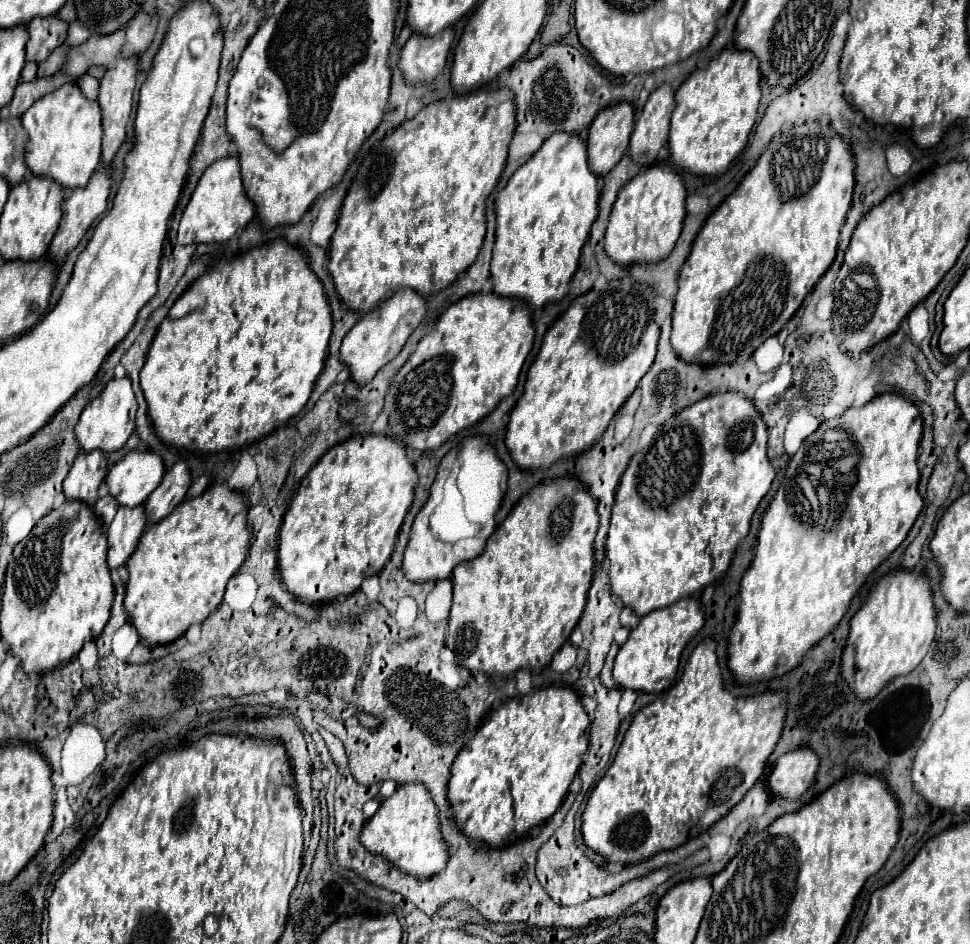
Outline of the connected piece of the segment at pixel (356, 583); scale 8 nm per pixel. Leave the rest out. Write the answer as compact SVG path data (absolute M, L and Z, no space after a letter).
M386 434L350 438L330 448L330 452L326 452L326 456L322 456L322 460L318 460L318 464L302 480L298 494L282 520L278 572L286 590L308 604L330 602L338 596L356 592L368 576L378 574L388 562L398 530L412 504L416 484L418 474L406 454L406 448Z

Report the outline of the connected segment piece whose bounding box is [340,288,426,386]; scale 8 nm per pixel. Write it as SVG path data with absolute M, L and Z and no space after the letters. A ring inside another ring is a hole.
M406 288L396 292L388 302L384 302L372 314L362 316L354 324L354 328L344 336L340 348L340 362L348 366L350 378L360 386L370 382L384 364L388 364L400 354L402 346L406 344L408 336L416 330L416 326L422 322L424 314L426 314L424 298L418 296L414 290Z

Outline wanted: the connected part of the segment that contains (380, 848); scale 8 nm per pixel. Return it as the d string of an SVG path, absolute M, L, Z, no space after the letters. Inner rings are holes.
M410 782L398 786L396 792L390 798L386 798L380 804L378 812L364 824L360 840L368 852L384 856L404 874L434 876L442 868L446 868L448 852L440 836L438 814L434 802L430 800L430 792L422 784Z

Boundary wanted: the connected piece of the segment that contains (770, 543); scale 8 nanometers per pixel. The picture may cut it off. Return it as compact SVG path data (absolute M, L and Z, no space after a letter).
M882 394L872 398L868 404L860 406L860 408L850 408L846 410L840 418L836 420L826 420L820 424L820 428L816 432L812 432L800 446L800 450L790 458L786 476L780 482L780 488L774 496L774 500L770 502L764 518L762 518L762 526L758 532L758 546L756 546L756 556L750 564L750 568L746 570L742 582L740 582L740 606L738 606L738 618L734 622L734 626L730 628L728 634L728 668L734 674L736 684L746 686L746 684L756 684L756 682L764 682L770 678L778 678L788 674L790 670L794 670L806 656L806 652L816 646L824 636L828 636L838 622L842 620L842 616L848 612L850 602L854 598L854 594L858 592L858 588L866 582L866 578L904 542L904 538L908 536L912 524L916 522L918 514L924 508L924 500L918 494L918 480L920 480L920 472L916 466L916 458L918 458L918 444L922 438L922 418L918 408L904 400L900 394Z

